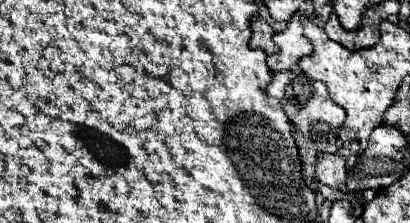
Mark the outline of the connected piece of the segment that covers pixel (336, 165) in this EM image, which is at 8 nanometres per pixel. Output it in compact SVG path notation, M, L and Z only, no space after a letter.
M318 153L316 179L320 179L322 183L326 183L330 187L346 191L346 187L344 187L346 159L342 155L334 155L334 153Z

